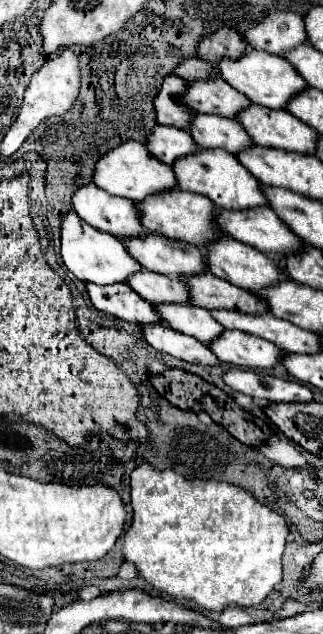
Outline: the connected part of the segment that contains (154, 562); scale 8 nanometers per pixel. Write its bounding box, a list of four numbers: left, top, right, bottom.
[124,464,290,612]

